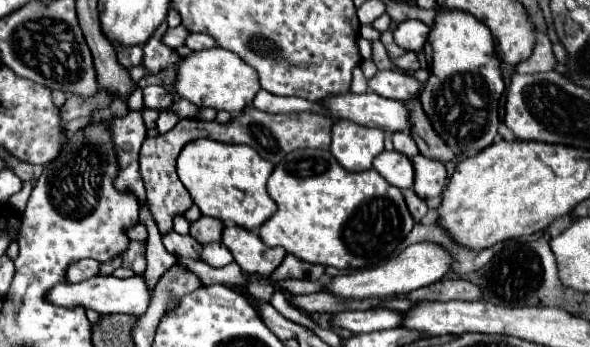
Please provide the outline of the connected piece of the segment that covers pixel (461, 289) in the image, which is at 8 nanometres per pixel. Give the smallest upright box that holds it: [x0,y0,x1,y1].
[409,279,481,301]

